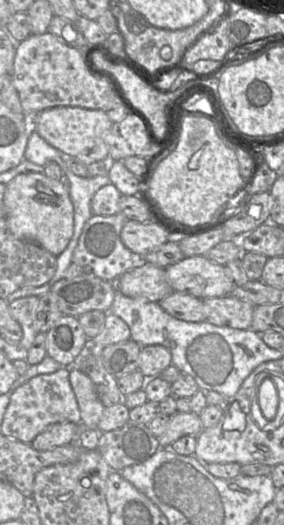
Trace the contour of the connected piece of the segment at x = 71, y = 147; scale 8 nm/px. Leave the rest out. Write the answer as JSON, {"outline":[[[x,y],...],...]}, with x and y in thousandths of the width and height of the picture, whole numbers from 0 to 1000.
{"outline":[[[197,202],[158,208],[102,225],[113,248],[123,248],[165,272],[208,288],[275,301],[303,314],[380,305],[380,278],[370,272],[370,259],[398,234],[370,211],[257,202]]]}

